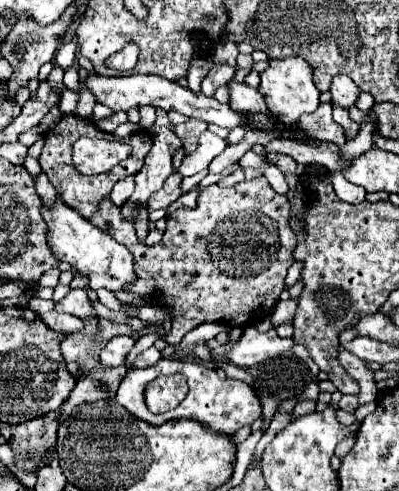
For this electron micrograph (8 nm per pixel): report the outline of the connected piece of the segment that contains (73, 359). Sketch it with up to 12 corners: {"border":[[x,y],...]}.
{"border":[[83,317],[61,341],[75,379],[97,369],[111,337],[135,333],[127,323]]}

